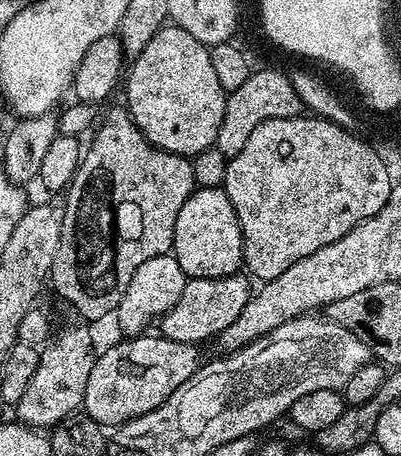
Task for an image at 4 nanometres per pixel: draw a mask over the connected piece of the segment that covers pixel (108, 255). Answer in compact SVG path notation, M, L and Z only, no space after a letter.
M128 110L113 111L103 119L92 132L93 140L84 148L81 164L67 188L69 196L64 196L61 243L51 272L54 289L85 319L97 319L108 311L110 314L123 297L135 269L139 269L143 261L151 261L151 257L172 252L175 217L179 217L183 201L195 190L192 162L186 156L156 147L139 130Z

